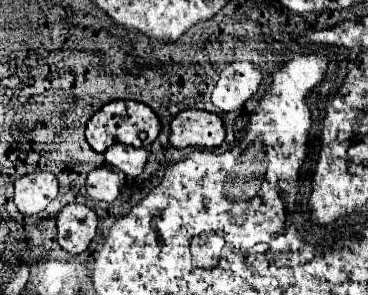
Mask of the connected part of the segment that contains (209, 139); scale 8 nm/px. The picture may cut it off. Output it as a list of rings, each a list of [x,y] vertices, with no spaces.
[[[183,110],[171,122],[169,142],[175,148],[213,148],[225,140],[225,124],[219,114],[207,110]]]

